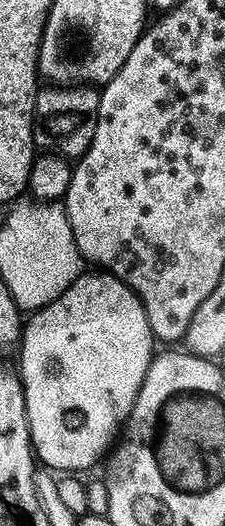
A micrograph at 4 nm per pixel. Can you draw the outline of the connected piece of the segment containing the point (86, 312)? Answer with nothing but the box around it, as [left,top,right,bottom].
[19,272,155,472]

